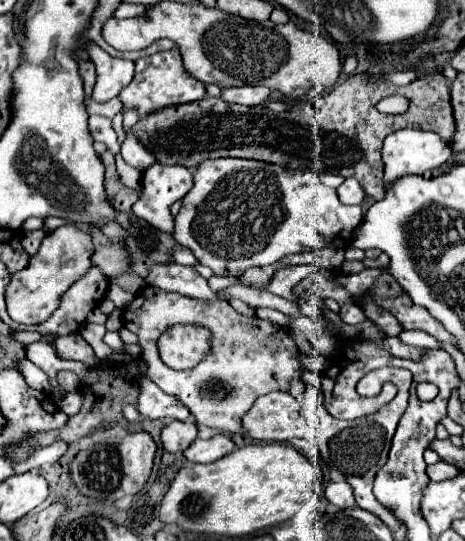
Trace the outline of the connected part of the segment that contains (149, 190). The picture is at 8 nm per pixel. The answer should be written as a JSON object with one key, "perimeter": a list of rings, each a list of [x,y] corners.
{"perimeter":[[[155,163],[143,173],[143,195],[133,205],[133,213],[153,227],[173,233],[169,207],[187,195],[193,187],[193,173],[183,165]]]}

